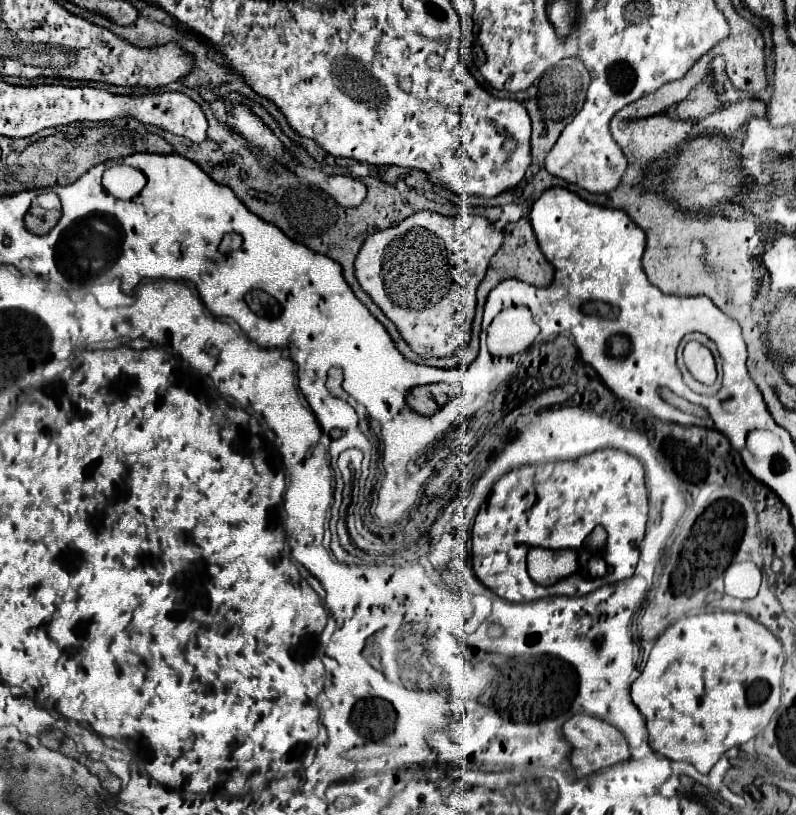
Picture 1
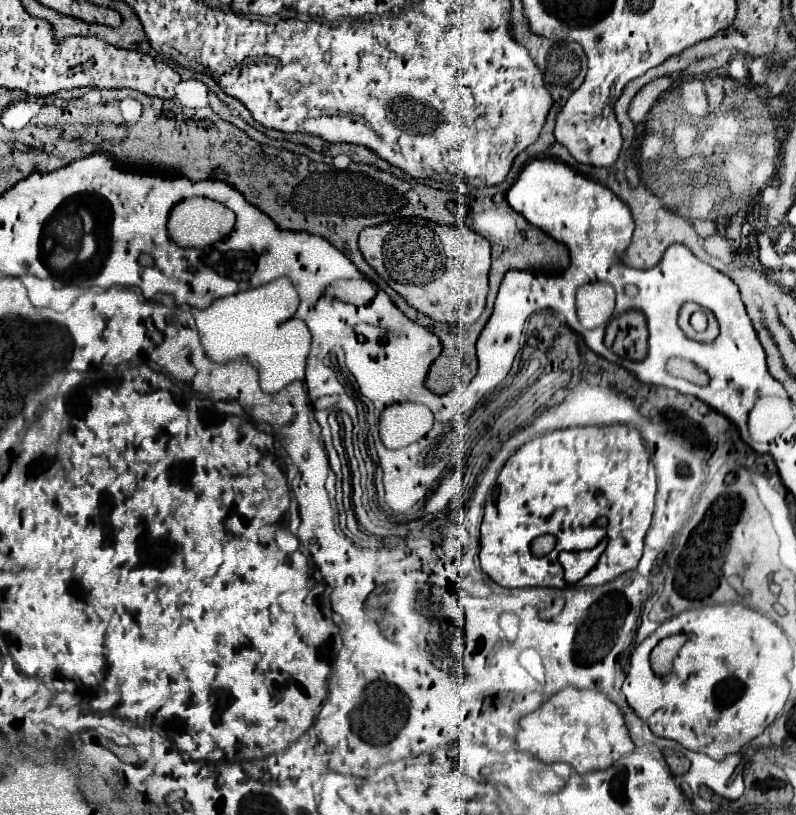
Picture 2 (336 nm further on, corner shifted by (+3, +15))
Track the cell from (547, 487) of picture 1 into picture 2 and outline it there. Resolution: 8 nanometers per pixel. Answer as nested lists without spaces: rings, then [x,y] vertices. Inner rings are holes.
[[[617,422],[615,426],[585,426],[585,428],[567,428],[567,430],[557,430],[557,432],[549,432],[549,434],[543,434],[527,444],[523,444],[503,466],[503,470],[499,472],[497,476],[497,494],[491,496],[487,500],[487,506],[485,506],[485,516],[483,516],[483,524],[481,524],[481,568],[485,570],[485,574],[491,576],[491,580],[495,580],[499,586],[505,586],[505,588],[527,588],[527,586],[543,586],[543,588],[565,588],[567,582],[563,578],[563,572],[561,572],[561,566],[557,564],[557,552],[561,550],[589,550],[593,548],[603,536],[609,536],[609,544],[603,552],[603,556],[597,560],[595,568],[579,580],[579,586],[599,586],[599,584],[605,584],[609,580],[615,580],[617,576],[621,576],[623,572],[629,572],[633,568],[637,568],[639,560],[641,560],[641,554],[643,554],[643,538],[649,530],[649,524],[651,524],[651,514],[653,514],[653,498],[655,498],[655,468],[653,468],[653,462],[651,462],[651,454],[647,450],[647,444],[645,440],[641,438],[641,434],[635,430],[635,426],[631,424],[625,424],[625,422]],[[543,534],[553,534],[557,544],[555,548],[543,556],[543,558],[537,558],[531,554],[531,542],[537,538],[537,536],[543,536]]]

